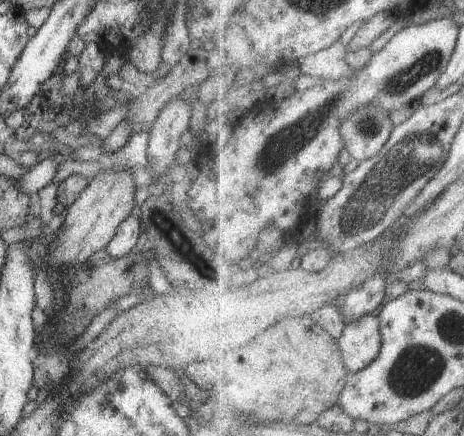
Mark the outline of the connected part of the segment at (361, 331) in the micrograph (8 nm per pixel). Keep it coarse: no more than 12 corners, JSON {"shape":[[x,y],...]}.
{"shape":[[370,313],[348,323],[340,340],[348,370],[383,352],[383,322]]}

